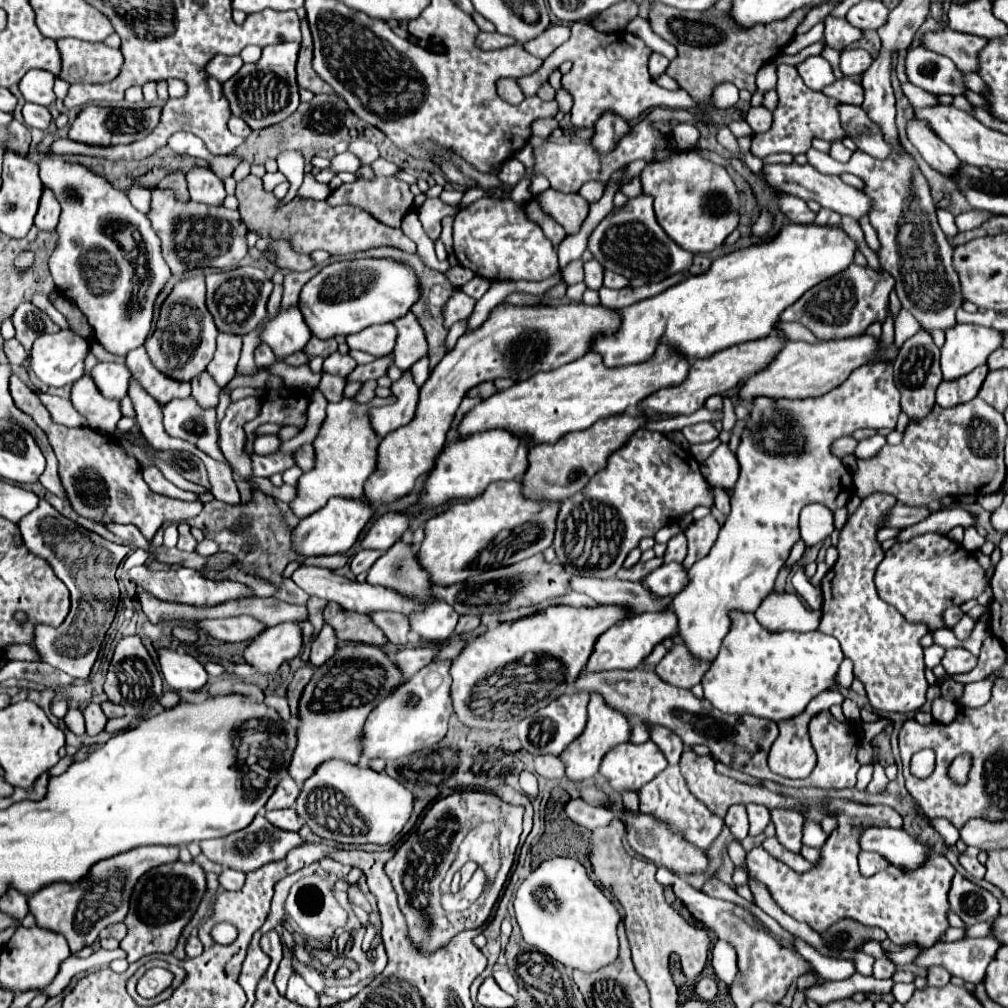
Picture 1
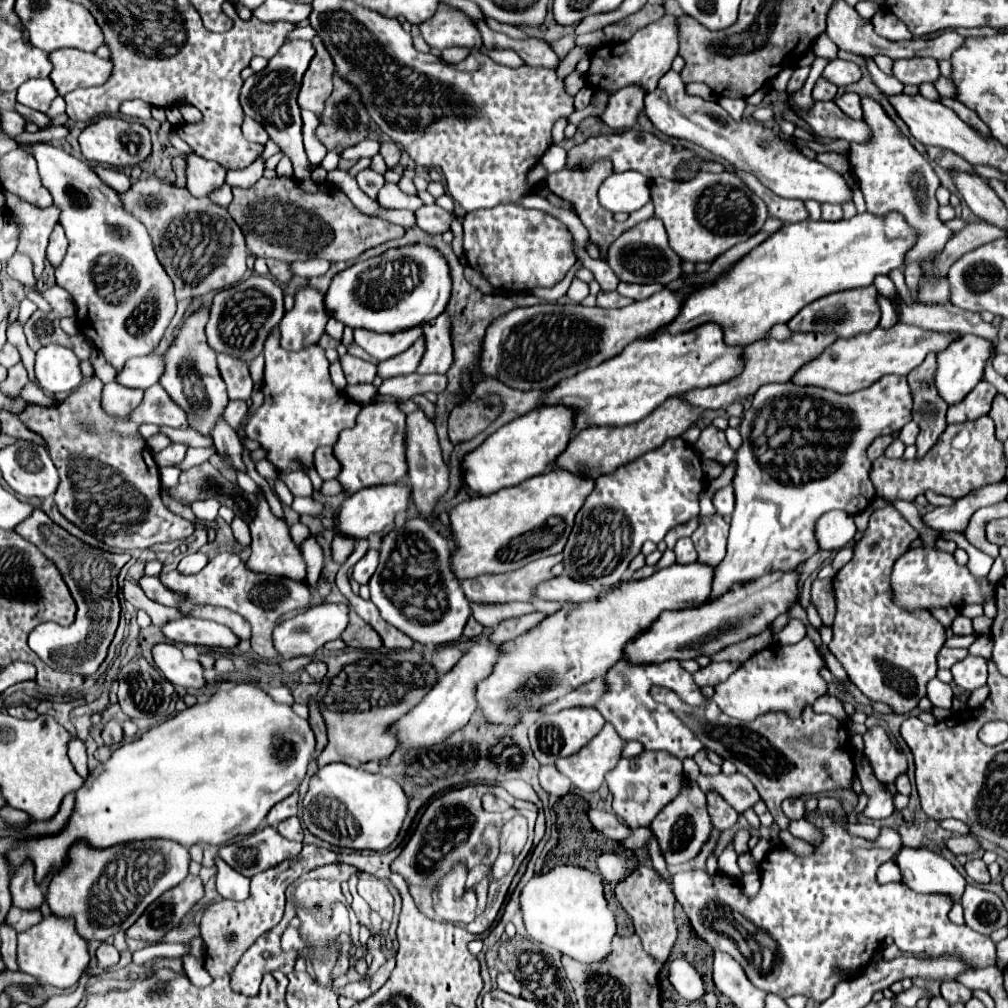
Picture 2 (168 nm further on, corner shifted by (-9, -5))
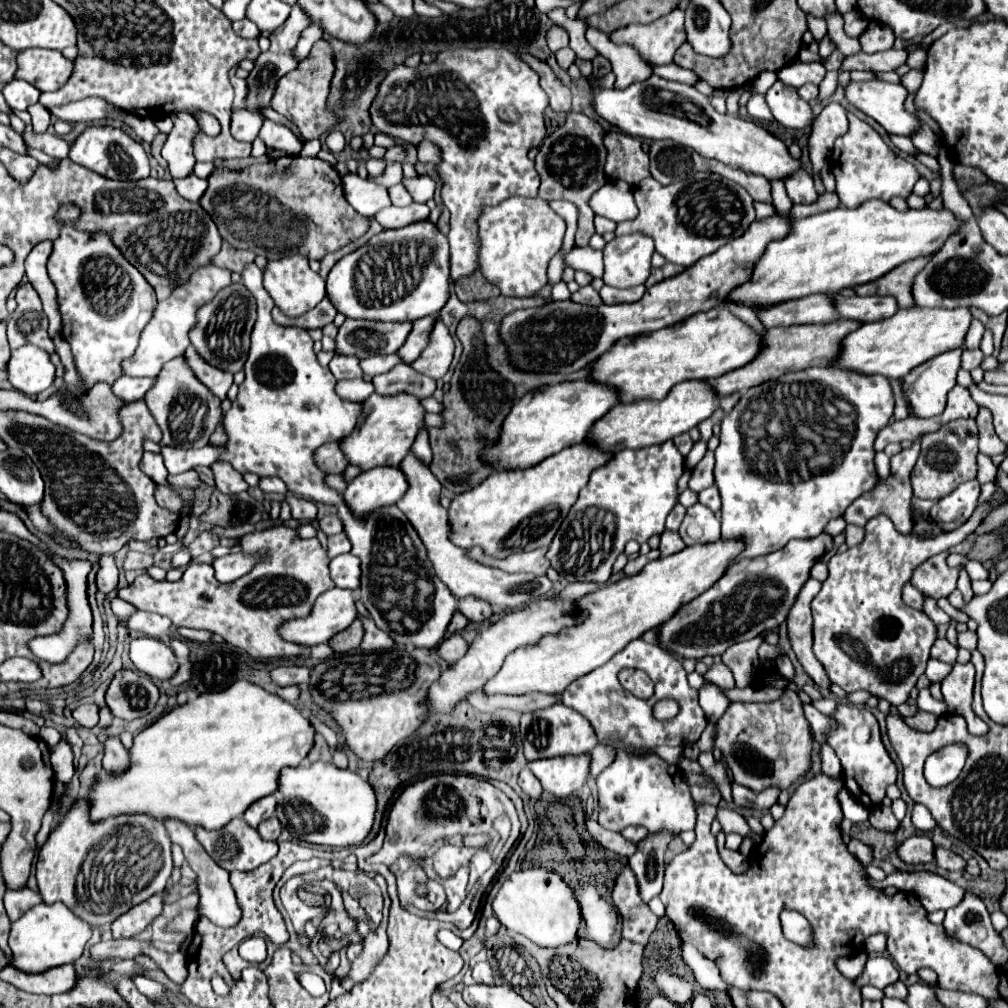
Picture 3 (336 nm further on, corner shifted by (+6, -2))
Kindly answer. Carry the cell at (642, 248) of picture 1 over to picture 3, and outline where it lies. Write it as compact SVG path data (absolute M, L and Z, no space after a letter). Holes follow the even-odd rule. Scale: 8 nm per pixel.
M640 232L616 236L604 246L604 282L614 288L644 284L650 276L654 240Z

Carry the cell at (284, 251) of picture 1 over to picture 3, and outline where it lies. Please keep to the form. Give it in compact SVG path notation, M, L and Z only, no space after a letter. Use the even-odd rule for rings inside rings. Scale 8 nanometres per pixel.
M228 242L222 244L222 250L218 252L218 256L214 256L214 264L220 268L228 268L232 272L242 272L244 264L252 264L254 262L254 254L248 250L236 250L232 248Z

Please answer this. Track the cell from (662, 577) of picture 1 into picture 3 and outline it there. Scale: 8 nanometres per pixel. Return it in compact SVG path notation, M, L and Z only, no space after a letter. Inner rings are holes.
M718 540L712 544L686 546L682 552L668 558L652 560L638 574L622 578L614 584L606 584L596 592L584 594L576 600L576 608L586 612L586 620L572 628L560 630L552 636L542 636L538 644L518 648L506 656L500 672L484 684L482 692L488 694L562 694L570 682L606 664L616 652L620 652L630 640L640 638L646 630L652 630L666 622L682 604L694 600L706 592L738 556L742 544L738 540Z

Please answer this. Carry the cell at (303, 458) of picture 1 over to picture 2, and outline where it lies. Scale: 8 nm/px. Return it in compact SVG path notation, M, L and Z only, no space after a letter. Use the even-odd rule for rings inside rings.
M319 447L315 451L315 469L321 479L335 479L341 473L341 463L335 459L331 447Z

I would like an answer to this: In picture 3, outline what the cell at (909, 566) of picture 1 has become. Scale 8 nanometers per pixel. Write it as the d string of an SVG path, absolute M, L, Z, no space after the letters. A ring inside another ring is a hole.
M940 552L924 560L924 564L920 564L910 578L910 584L916 586L928 598L936 600L942 596L950 596L956 590L960 568L950 568L946 564L946 556L948 552Z

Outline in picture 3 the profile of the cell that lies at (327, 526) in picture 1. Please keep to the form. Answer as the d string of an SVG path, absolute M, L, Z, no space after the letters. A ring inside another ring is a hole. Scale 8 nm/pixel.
M372 468L368 472L358 474L346 488L344 502L352 508L354 516L364 518L368 512L376 508L386 508L388 504L396 504L408 488L408 482L400 468Z

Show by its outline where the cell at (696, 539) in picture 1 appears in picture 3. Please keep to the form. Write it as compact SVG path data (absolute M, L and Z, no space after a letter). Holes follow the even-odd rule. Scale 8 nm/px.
M698 502L686 510L684 522L678 532L686 546L710 544L720 540L720 520L712 514L712 510Z

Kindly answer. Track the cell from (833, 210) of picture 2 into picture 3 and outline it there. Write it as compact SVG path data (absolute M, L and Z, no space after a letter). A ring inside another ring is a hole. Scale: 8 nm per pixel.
M800 170L790 178L792 180L790 182L784 180L784 184L786 184L786 192L794 204L814 204L818 200L812 176L806 170Z

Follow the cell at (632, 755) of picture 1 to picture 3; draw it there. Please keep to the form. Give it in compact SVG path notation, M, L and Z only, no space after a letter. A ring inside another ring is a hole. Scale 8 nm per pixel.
M632 758L632 764L628 764L628 770L624 766L622 766L622 770L620 768L614 770L614 766L616 764L610 764L596 778L598 796L600 796L600 806L598 806L600 818L598 818L598 822L604 828L622 832L626 826L640 824L640 826L646 826L648 832L656 832L656 830L666 828L666 830L672 830L674 834L680 834L680 832L686 832L686 830L694 830L696 806L694 806L694 800L690 796L690 787L683 780L681 770L679 770L679 776L676 776L676 772L662 758Z

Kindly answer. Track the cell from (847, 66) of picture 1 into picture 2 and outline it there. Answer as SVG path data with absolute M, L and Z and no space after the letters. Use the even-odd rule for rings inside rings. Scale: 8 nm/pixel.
M833 59L821 73L823 79L831 81L833 85L837 87L845 87L845 85L851 85L855 81L859 81L861 77L861 71L855 63L851 61L841 61L841 59Z

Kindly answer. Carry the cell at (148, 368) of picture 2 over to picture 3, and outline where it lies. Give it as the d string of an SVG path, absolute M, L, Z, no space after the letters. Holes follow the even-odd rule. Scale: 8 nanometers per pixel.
M204 266L204 268L196 270L186 284L176 286L174 292L170 294L170 298L166 298L164 302L158 304L152 320L142 330L138 350L128 360L124 360L124 374L132 376L132 378L154 378L168 360L180 356L190 346L188 330L196 322L196 310L202 304L210 302L218 294L218 290L228 286L230 282L232 282L232 272L228 272L226 268Z

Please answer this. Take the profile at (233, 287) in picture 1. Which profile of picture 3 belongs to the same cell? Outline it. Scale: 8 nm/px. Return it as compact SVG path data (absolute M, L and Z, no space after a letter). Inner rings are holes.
M232 284L224 288L214 300L204 304L196 312L196 328L190 332L190 342L196 346L198 354L212 366L218 366L228 372L242 370L248 350L250 350L250 332L256 322L256 300L242 284Z

